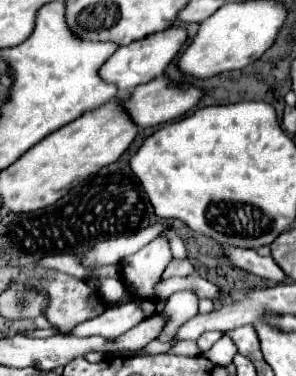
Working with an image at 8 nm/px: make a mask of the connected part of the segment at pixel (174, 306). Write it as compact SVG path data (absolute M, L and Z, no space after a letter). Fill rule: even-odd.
M190 291L174 293L160 313L164 315L166 325L156 339L162 343L170 343L172 337L176 337L176 329L180 329L180 325L184 325L184 321L192 319L198 313L198 299Z

